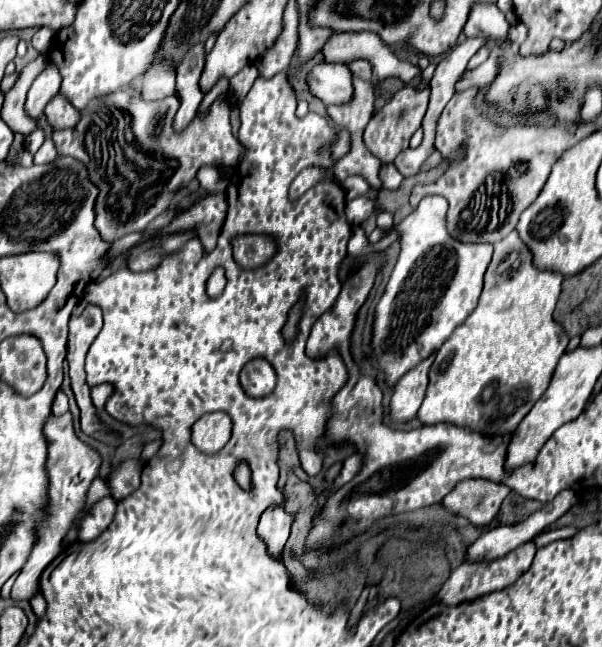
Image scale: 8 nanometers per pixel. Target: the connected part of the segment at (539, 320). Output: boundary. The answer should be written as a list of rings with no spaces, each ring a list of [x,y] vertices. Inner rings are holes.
[[[511,232],[507,238],[495,244],[495,254],[485,272],[485,286],[477,308],[439,348],[429,370],[427,394],[417,414],[421,424],[449,422],[469,428],[481,436],[507,436],[517,428],[517,424],[547,390],[551,374],[569,342],[563,328],[553,320],[561,282],[561,274],[533,268],[531,252],[525,248],[525,244],[521,244],[517,232]]]

